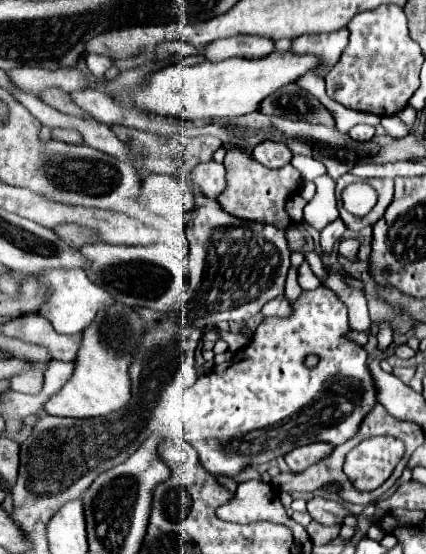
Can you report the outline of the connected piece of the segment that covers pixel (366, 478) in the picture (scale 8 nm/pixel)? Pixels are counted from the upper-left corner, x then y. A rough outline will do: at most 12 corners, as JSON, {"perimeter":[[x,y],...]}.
{"perimeter":[[368,438],[343,470],[358,490],[389,478],[404,451],[398,438]]}

